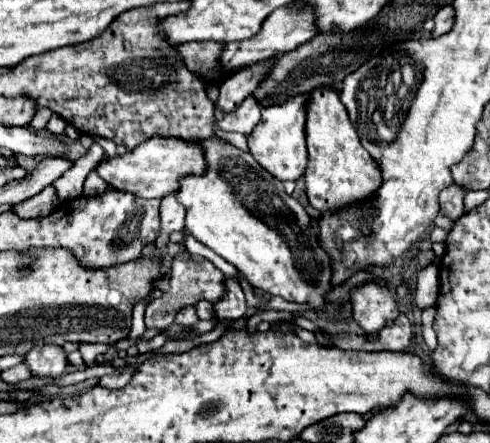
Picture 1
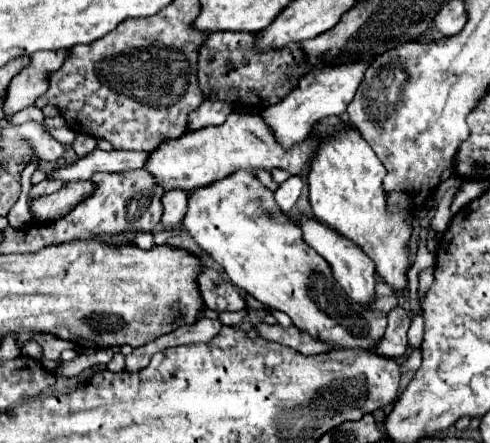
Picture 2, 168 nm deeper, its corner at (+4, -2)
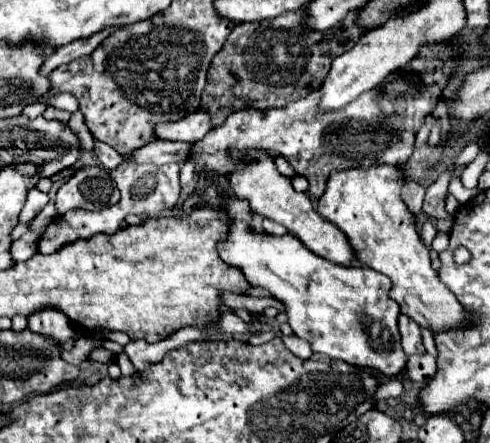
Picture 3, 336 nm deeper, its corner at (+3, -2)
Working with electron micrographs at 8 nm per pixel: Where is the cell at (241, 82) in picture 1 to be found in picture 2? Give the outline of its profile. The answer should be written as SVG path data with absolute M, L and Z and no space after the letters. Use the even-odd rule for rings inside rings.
M204 101L196 111L190 113L188 131L196 131L210 125L222 125L232 109L232 101Z

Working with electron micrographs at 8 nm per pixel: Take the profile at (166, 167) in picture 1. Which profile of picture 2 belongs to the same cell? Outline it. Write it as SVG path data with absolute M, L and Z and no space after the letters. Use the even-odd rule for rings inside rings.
M232 111L218 127L188 131L178 139L162 143L156 151L150 153L146 169L154 175L156 183L164 187L164 191L194 191L198 187L210 185L212 181L228 177L228 173L236 173L236 169L250 173L288 169L292 175L306 175L308 161L312 161L312 153L316 153L316 145L320 145L320 141L320 135L310 133L304 141L300 141L300 145L292 145L292 149L280 149L280 145L276 145L276 137L272 137L272 129L264 125L264 117L260 117L260 113Z

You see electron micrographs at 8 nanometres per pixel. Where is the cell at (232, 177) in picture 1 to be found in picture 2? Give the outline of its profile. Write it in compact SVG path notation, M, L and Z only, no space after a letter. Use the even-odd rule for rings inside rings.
M236 171L226 179L196 189L188 199L188 213L184 217L184 225L188 227L196 243L226 269L230 281L236 287L250 293L266 307L284 311L294 321L294 327L298 327L300 331L310 333L314 339L332 345L332 349L376 349L376 341L380 341L386 329L386 317L398 305L392 287L380 281L376 285L376 305L372 305L372 309L356 305L344 293L344 289L340 289L340 283L334 281L330 265L302 241L298 225L292 223L292 219L288 219L280 211L280 207L274 201L274 195L258 181L254 173Z

